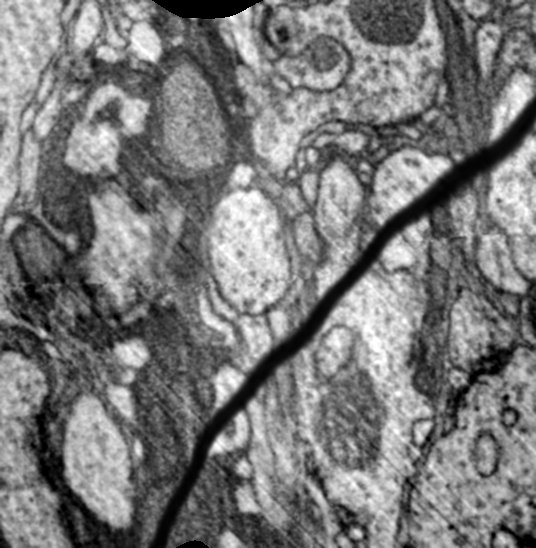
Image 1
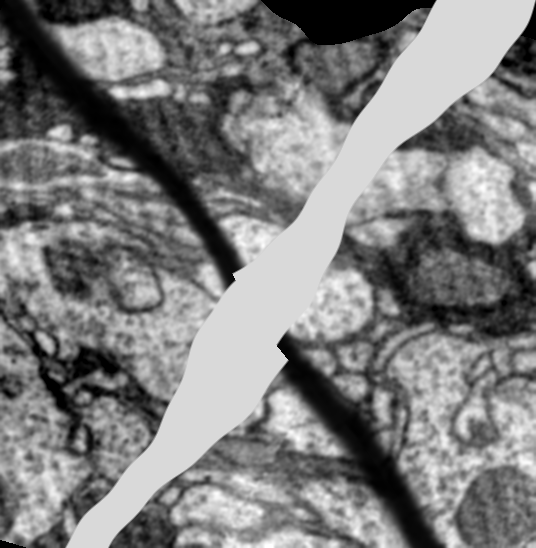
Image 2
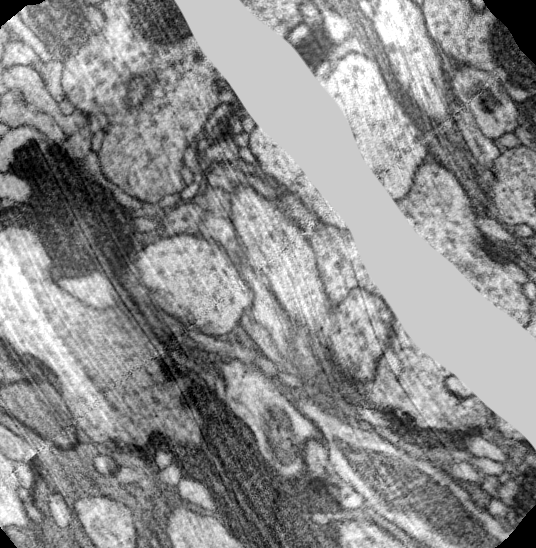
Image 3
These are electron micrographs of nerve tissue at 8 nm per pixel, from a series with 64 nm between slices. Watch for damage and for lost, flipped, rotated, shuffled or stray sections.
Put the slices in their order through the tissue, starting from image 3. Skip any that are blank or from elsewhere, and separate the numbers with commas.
3, 2, 1

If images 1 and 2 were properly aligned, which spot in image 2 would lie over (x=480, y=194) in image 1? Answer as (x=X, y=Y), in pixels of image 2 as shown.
(x=298, y=518)

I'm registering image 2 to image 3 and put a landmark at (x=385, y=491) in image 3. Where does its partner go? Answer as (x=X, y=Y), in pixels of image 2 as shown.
(x=31, y=153)

